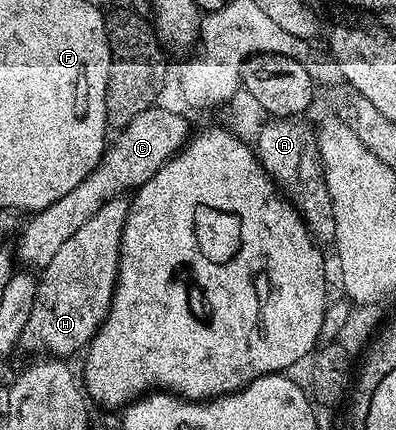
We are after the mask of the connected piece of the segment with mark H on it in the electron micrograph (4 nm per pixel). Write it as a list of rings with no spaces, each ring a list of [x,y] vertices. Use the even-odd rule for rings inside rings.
[[[125,195],[104,202],[92,218],[64,242],[46,268],[41,269],[38,296],[24,333],[32,347],[43,348],[46,351],[43,353],[54,358],[70,358],[73,352],[81,353],[98,333],[114,297],[124,222],[129,209],[130,200]]]

